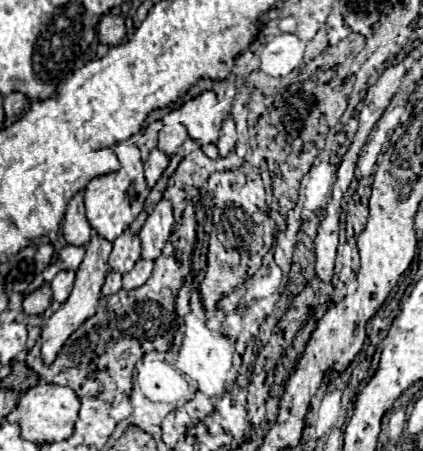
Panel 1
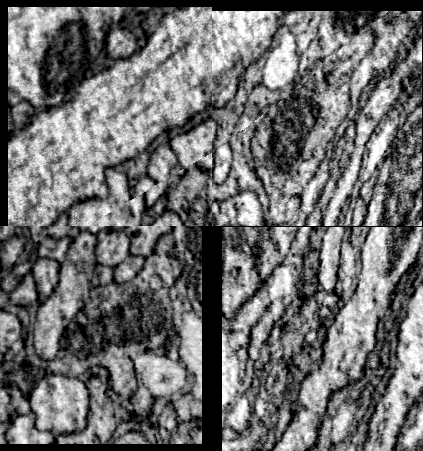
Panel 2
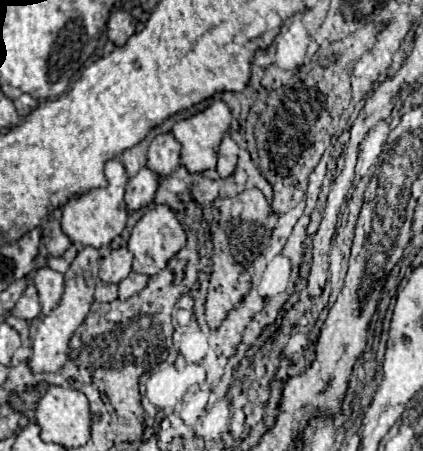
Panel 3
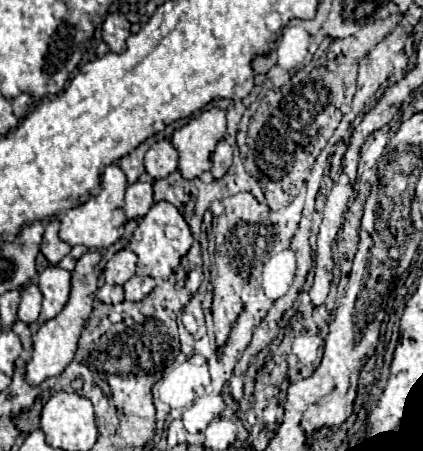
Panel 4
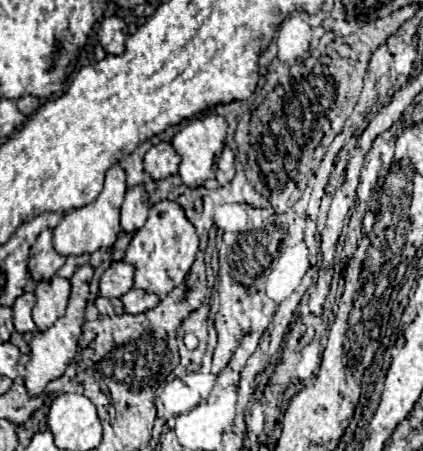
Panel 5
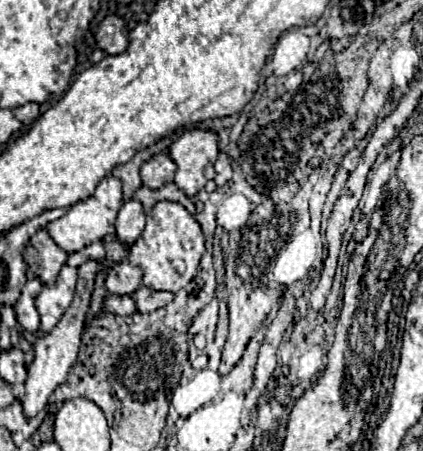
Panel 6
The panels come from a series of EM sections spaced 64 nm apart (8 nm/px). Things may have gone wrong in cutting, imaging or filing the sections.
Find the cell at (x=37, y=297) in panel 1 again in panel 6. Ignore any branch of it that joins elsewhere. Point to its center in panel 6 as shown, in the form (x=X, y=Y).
(x=28, y=317)

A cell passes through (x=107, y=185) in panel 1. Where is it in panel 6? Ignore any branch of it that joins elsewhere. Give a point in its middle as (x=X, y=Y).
(x=90, y=221)

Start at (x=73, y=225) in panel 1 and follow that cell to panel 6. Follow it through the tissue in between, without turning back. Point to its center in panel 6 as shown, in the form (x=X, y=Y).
(x=43, y=256)

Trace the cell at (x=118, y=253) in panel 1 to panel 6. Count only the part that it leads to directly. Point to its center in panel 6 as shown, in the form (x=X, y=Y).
(x=125, y=277)

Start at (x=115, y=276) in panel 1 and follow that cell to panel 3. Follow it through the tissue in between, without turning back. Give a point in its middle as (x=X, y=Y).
(x=104, y=293)

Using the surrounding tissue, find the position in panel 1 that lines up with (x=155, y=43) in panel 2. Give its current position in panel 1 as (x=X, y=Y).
(x=143, y=32)

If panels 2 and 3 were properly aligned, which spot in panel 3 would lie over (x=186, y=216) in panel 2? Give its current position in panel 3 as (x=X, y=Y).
(x=175, y=213)

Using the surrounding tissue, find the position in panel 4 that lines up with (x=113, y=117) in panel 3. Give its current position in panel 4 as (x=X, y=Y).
(x=111, y=118)

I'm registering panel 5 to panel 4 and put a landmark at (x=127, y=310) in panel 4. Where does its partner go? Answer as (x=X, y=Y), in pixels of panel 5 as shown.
(x=122, y=319)

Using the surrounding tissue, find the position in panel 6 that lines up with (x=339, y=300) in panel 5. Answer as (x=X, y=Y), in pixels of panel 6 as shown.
(x=341, y=291)

